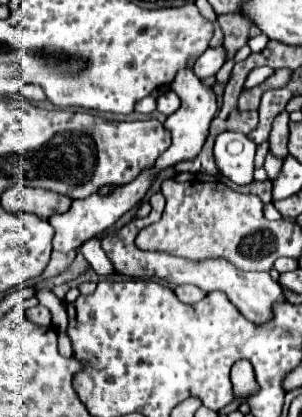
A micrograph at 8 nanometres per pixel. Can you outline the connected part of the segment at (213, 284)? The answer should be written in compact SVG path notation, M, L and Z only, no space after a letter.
M148 216L146 218L136 218L122 228L114 230L106 238L102 238L102 248L108 254L108 258L114 262L114 268L122 276L130 278L152 278L152 280L164 280L168 284L194 284L200 286L204 292L214 292L222 290L228 294L230 302L252 322L264 324L272 318L272 304L274 302L284 302L284 294L278 282L270 278L268 272L244 272L238 270L236 266L230 266L230 262L224 262L224 258L206 258L206 260L188 260L188 258L178 258L174 254L166 252L144 252L136 248L134 238L136 234L148 226Z

